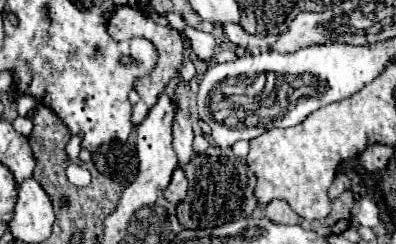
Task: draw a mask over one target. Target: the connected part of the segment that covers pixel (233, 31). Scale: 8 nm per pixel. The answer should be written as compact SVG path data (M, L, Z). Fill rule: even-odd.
M226 23L222 25L222 33L228 37L230 43L238 45L238 47L244 47L248 53L260 53L260 49L256 49L256 35L248 35L238 23Z

